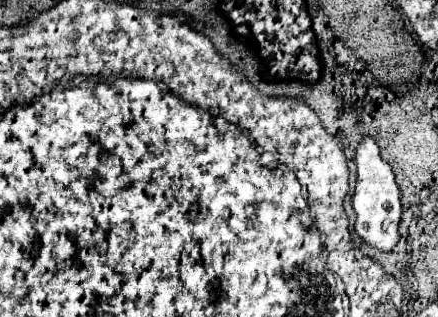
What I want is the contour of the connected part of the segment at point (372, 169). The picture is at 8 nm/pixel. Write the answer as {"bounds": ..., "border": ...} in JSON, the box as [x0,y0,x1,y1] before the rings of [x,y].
{"bounds":[351,134,401,252],"border":[[[367,134],[361,136],[357,150],[355,150],[355,164],[357,164],[357,184],[355,194],[351,198],[351,206],[357,214],[355,220],[355,232],[371,246],[389,252],[399,242],[397,224],[401,218],[401,202],[399,202],[399,188],[395,184],[395,176],[391,172],[391,166],[379,156],[379,146],[375,140]]]}

